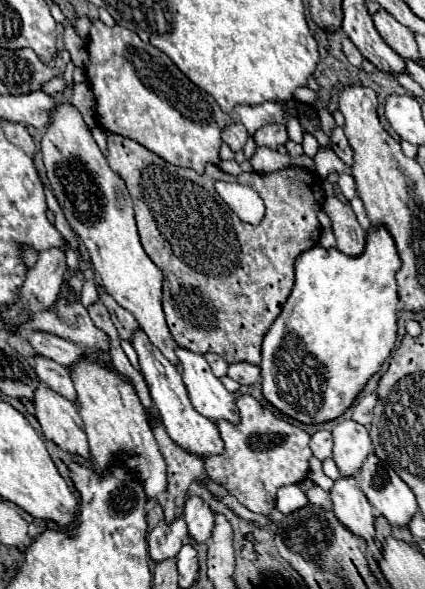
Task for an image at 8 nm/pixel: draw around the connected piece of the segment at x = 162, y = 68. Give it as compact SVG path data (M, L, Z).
M100 19L92 21L90 43L88 43L90 65L86 77L90 81L96 113L100 125L122 137L134 139L158 157L178 167L190 167L198 173L204 171L206 163L218 163L220 139L216 133L234 121L242 123L250 133L268 123L286 123L284 113L292 117L312 117L318 113L316 107L300 113L288 103L260 103L260 105L238 105L232 113L224 113L212 95L196 87L160 49L144 43L134 31L114 25L108 27Z

